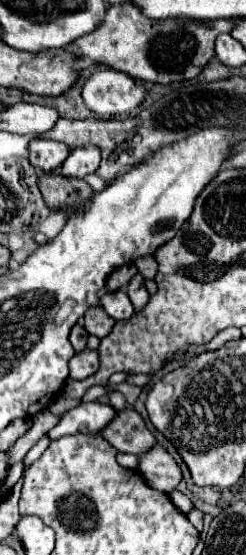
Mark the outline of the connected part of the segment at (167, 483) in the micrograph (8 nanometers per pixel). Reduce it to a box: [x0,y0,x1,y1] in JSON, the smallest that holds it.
[138,445,182,493]

